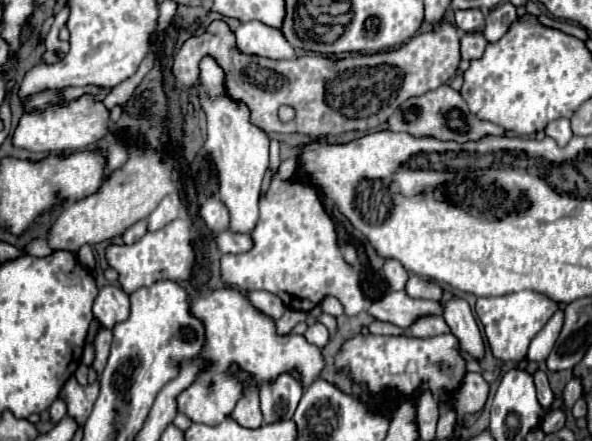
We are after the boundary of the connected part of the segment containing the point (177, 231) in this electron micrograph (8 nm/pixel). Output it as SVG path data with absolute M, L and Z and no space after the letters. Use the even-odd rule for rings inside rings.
M175 219L167 223L161 231L147 231L137 243L133 245L117 245L109 243L105 249L105 257L109 267L113 267L119 273L121 289L131 295L139 287L151 285L157 279L191 279L191 265L195 259L193 247L191 247L191 233L189 233L189 221Z

